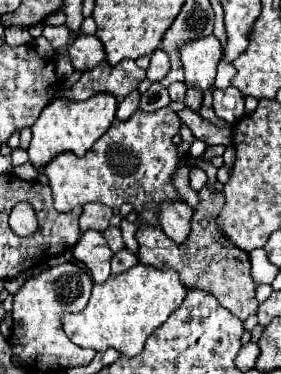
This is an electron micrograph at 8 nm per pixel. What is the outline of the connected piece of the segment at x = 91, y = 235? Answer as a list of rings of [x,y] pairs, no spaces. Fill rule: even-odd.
[[[87,230],[77,244],[73,246],[73,256],[83,262],[93,276],[93,282],[103,282],[109,276],[109,260],[113,256],[113,252],[107,248],[107,242],[103,240],[101,232],[97,230]]]

